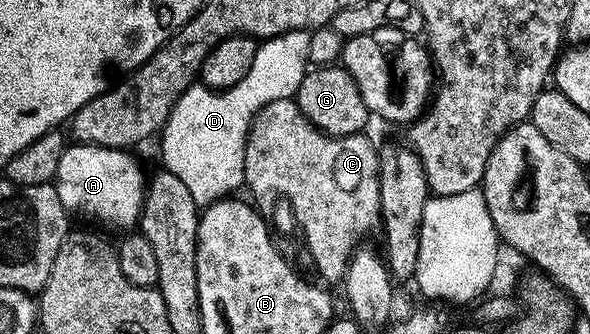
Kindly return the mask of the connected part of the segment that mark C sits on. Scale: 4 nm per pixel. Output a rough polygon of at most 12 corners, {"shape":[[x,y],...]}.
{"shape":[[293,98],[253,117],[252,201],[289,198],[313,266],[340,283],[381,225],[379,150]]}

